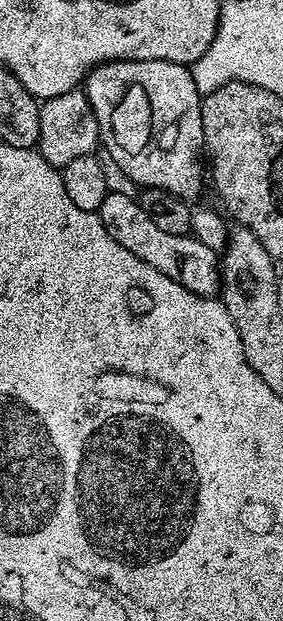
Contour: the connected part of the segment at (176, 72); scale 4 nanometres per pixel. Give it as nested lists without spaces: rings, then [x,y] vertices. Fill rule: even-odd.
[[[168,60],[105,62],[96,66],[83,83],[97,123],[101,129],[100,145],[111,154],[134,181],[137,188],[159,188],[177,198],[194,200],[207,186],[207,174],[201,171],[205,137],[201,115],[202,95],[195,88],[193,71],[188,65]]]

